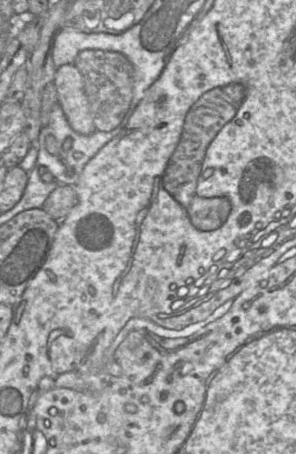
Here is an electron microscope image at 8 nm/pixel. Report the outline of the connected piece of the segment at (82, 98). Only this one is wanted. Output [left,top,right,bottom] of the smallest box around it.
[54,64,96,135]

